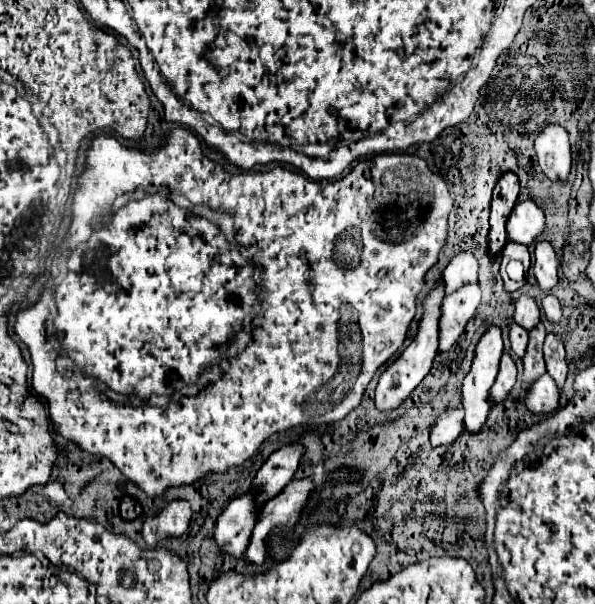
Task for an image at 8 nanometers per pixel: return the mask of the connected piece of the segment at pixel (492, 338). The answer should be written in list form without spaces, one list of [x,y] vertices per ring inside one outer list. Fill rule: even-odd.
[[[490,327],[484,337],[480,339],[478,347],[476,347],[476,357],[472,361],[472,369],[464,379],[462,385],[462,407],[464,407],[464,431],[470,435],[476,435],[482,431],[482,427],[488,421],[492,403],[490,403],[490,389],[496,381],[498,375],[498,365],[500,365],[500,357],[502,357],[502,337],[500,337],[500,329],[498,327]]]

